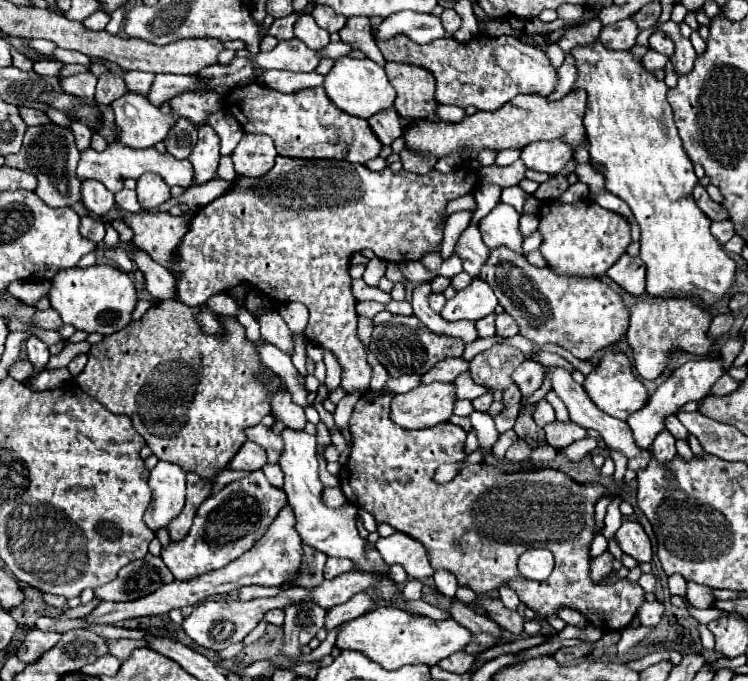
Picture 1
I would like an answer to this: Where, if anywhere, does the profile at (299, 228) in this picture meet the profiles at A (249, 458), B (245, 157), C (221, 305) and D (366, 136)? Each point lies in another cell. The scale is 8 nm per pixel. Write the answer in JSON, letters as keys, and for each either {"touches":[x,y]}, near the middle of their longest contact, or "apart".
{"A":{"touches":[186,305]},"B":{"touches":[262,175]},"C":{"touches":[214,295]},"D":{"touches":[321,158]}}

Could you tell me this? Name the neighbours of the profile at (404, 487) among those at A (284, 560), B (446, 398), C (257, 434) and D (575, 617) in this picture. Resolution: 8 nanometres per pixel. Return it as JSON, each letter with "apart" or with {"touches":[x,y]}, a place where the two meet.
{"A":"apart","B":{"touches":[409,428]},"C":"apart","D":{"touches":[573,609]}}

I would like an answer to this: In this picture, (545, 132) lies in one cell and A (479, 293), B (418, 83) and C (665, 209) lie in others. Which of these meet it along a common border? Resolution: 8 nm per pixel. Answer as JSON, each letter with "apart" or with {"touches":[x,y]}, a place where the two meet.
{"A":"apart","B":{"touches":[424,118]},"C":{"touches":[584,111]}}

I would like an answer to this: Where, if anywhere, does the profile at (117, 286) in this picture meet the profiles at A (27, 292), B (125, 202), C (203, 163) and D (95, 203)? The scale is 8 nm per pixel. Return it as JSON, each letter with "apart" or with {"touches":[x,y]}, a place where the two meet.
{"A":{"touches":[49,288]},"B":"apart","C":"apart","D":"apart"}

